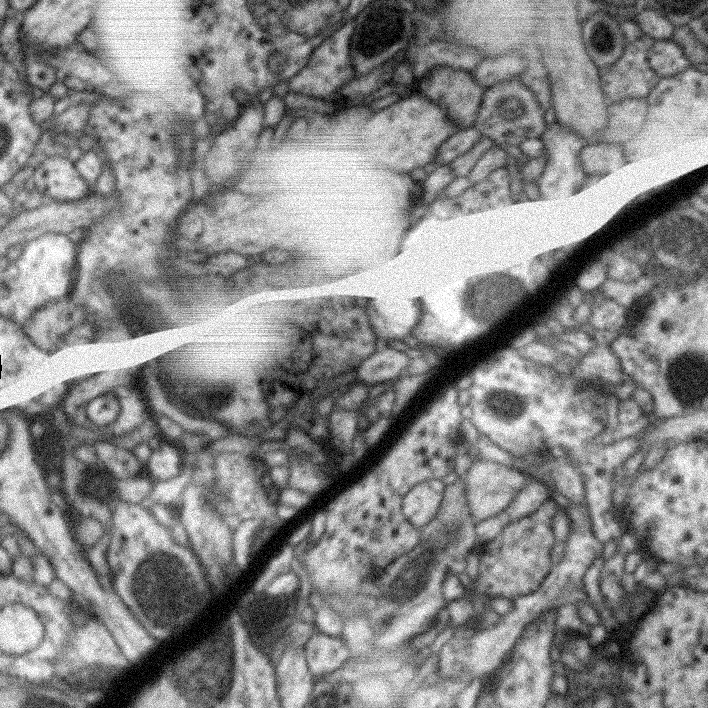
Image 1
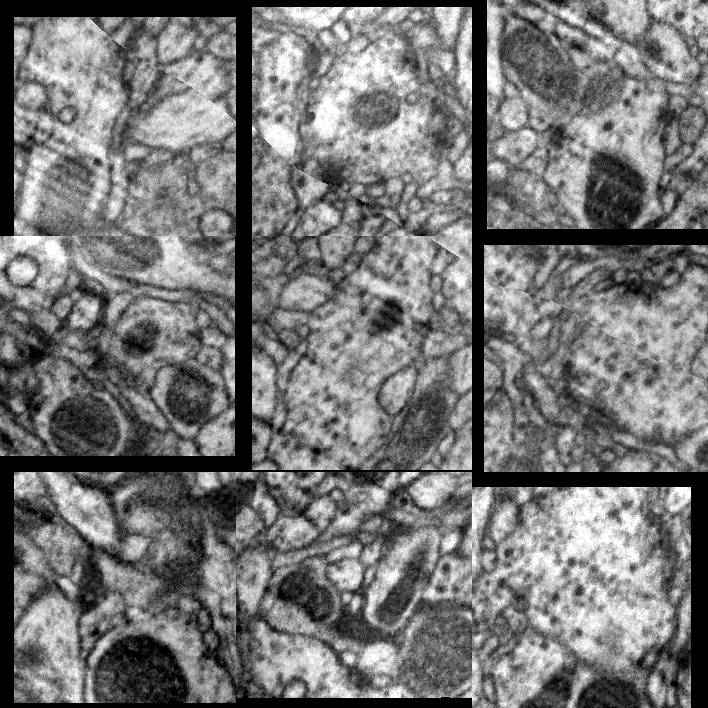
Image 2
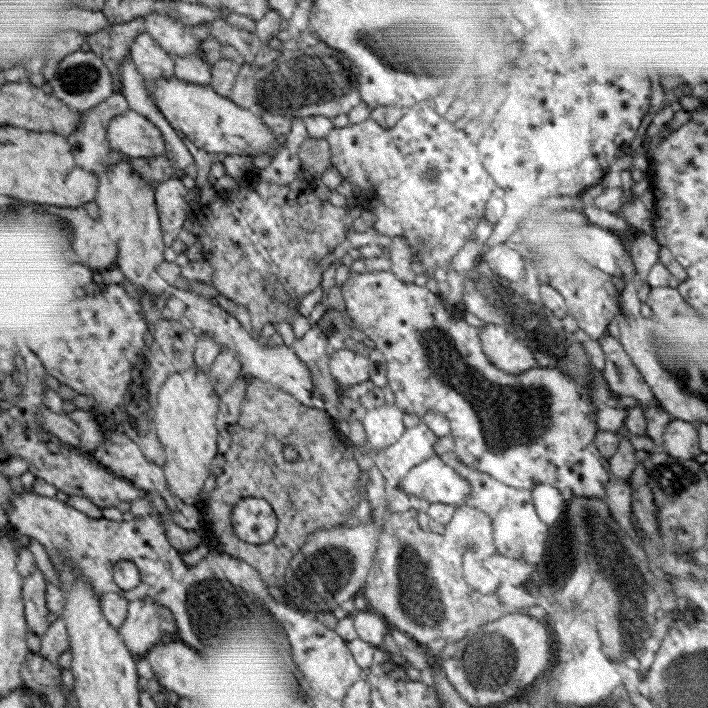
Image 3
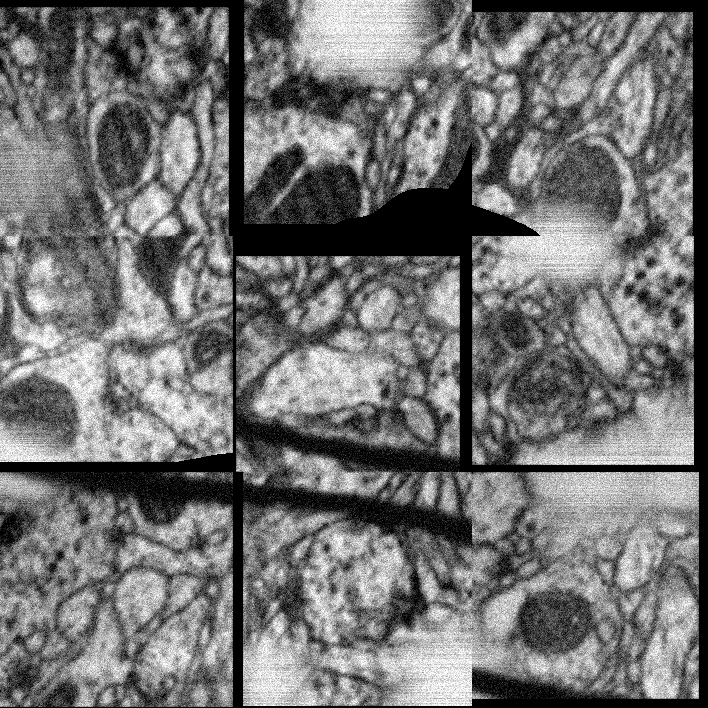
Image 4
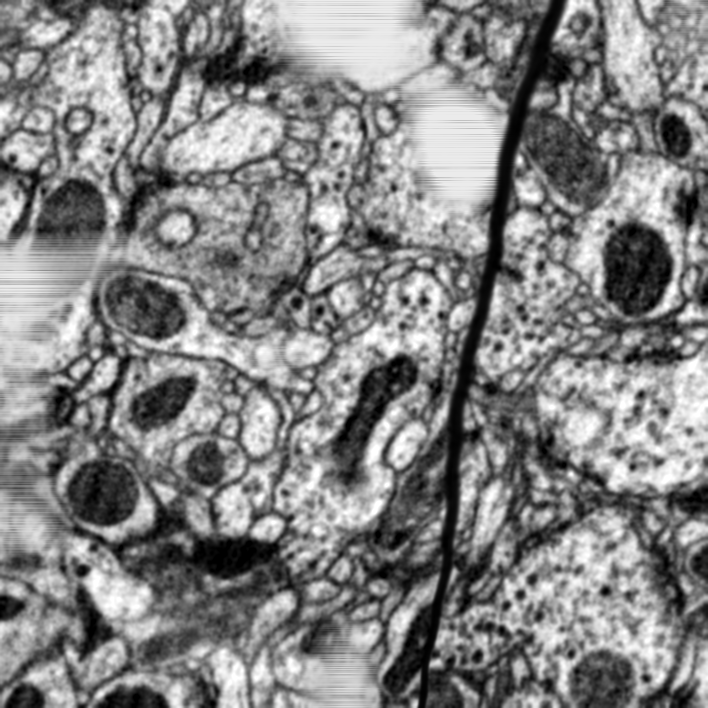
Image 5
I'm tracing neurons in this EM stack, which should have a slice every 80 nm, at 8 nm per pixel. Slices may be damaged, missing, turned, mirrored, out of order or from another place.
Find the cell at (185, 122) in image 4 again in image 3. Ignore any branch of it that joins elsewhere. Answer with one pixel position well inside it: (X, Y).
(433, 479)

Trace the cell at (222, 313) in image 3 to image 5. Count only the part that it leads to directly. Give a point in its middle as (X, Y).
(340, 149)

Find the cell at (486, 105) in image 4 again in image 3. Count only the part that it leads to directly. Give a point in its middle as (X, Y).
(681, 440)

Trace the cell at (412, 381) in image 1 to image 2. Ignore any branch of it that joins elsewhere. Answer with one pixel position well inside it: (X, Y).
(337, 241)

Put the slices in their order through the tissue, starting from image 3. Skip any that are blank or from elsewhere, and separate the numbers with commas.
3, 5, 2, 1, 4

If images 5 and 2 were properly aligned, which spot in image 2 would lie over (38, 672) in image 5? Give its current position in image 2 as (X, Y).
(45, 622)

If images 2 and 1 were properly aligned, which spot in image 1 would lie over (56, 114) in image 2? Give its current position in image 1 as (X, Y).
(116, 186)

